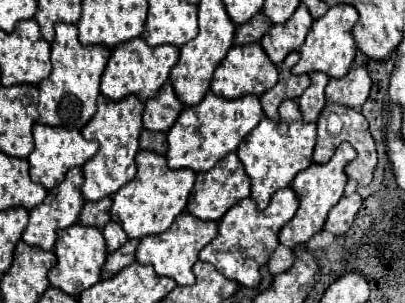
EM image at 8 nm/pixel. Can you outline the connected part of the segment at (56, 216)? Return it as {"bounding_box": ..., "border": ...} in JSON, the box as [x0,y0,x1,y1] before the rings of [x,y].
{"bounding_box":[23,167,83,249],"border":[[[79,167],[69,169],[69,173],[65,175],[63,183],[53,187],[45,201],[41,205],[37,205],[35,209],[29,211],[29,223],[23,231],[23,241],[31,247],[39,247],[39,249],[53,249],[55,245],[55,237],[57,237],[57,229],[65,229],[77,223],[77,217],[81,213],[83,207],[83,195],[81,195],[81,185],[83,185],[83,173]]]}

